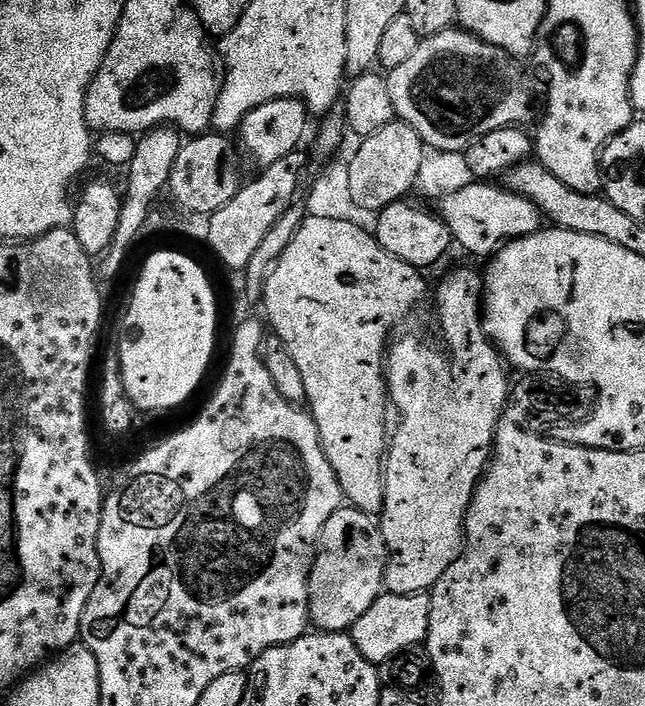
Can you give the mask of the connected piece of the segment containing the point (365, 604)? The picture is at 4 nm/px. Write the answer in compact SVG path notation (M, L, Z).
M341 506L324 523L318 548L308 579L308 614L311 623L321 632L348 632L385 591L388 547L384 535L373 517L359 512L357 508Z

